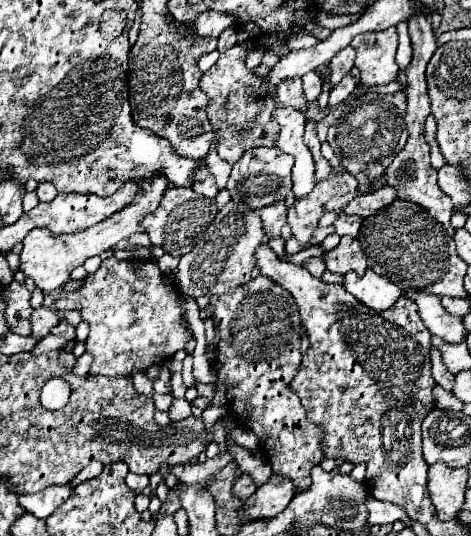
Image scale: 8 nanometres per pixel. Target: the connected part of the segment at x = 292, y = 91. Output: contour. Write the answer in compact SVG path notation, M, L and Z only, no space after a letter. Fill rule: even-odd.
M299 77L285 79L283 83L279 83L275 87L275 95L283 107L295 107L305 113L305 95L303 95L303 85Z

